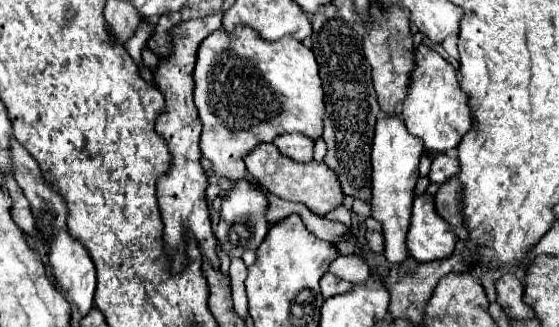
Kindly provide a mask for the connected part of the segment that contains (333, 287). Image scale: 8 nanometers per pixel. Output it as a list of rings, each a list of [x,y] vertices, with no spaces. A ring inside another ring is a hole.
[[[330,272],[324,274],[324,278],[320,280],[320,290],[322,290],[324,298],[332,298],[336,294],[344,294],[346,290],[350,290],[350,286],[352,286],[350,282],[346,282],[346,280],[330,274]]]

